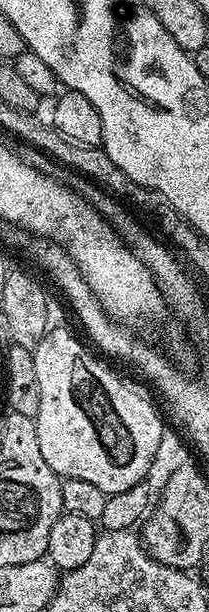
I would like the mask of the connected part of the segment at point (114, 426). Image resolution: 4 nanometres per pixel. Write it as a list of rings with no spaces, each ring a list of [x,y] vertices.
[[[50,329],[32,348],[35,377],[39,381],[39,413],[35,420],[39,453],[43,453],[43,461],[47,461],[47,465],[51,465],[61,479],[79,477],[103,489],[106,495],[123,493],[123,489],[131,489],[131,485],[146,482],[156,450],[159,449],[159,441],[167,427],[158,404],[136,378],[133,380],[120,375],[116,366],[98,357],[78,339],[69,331]]]

